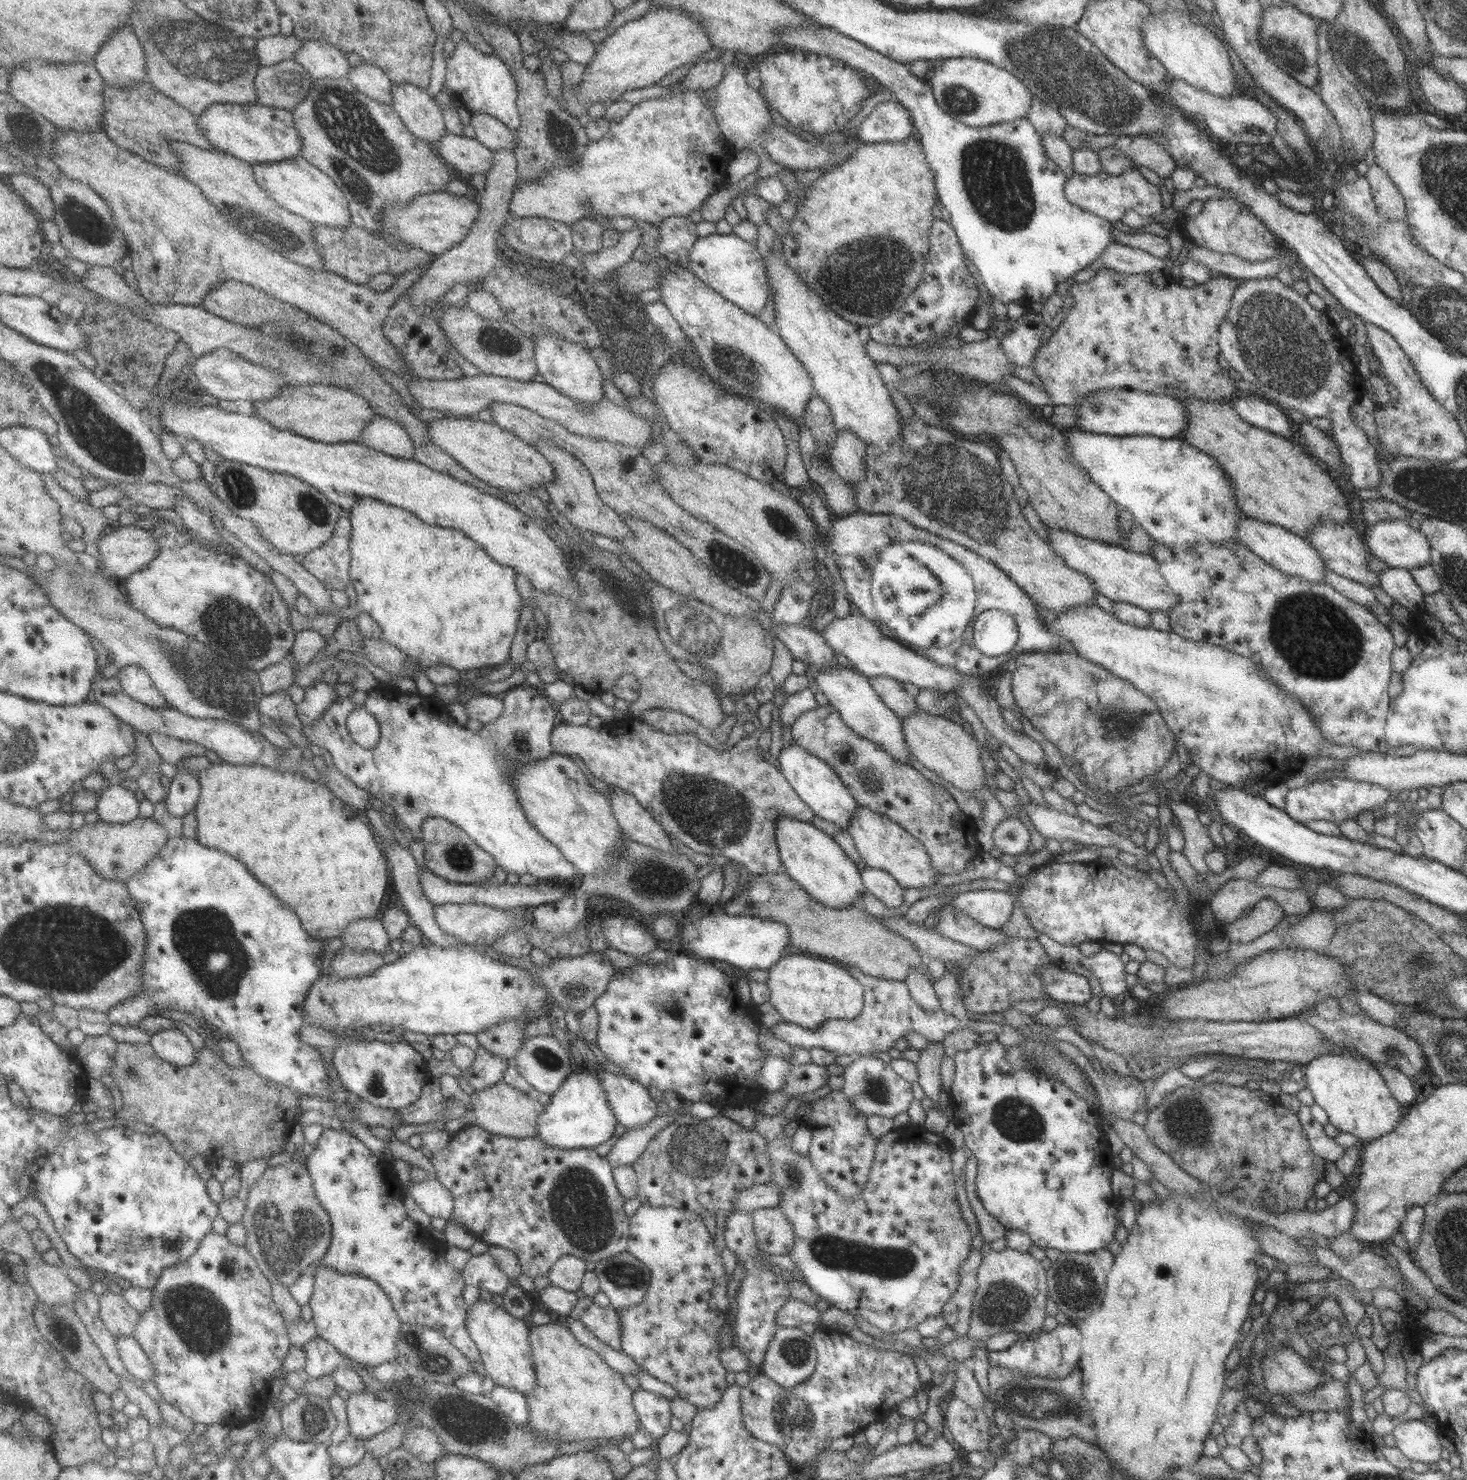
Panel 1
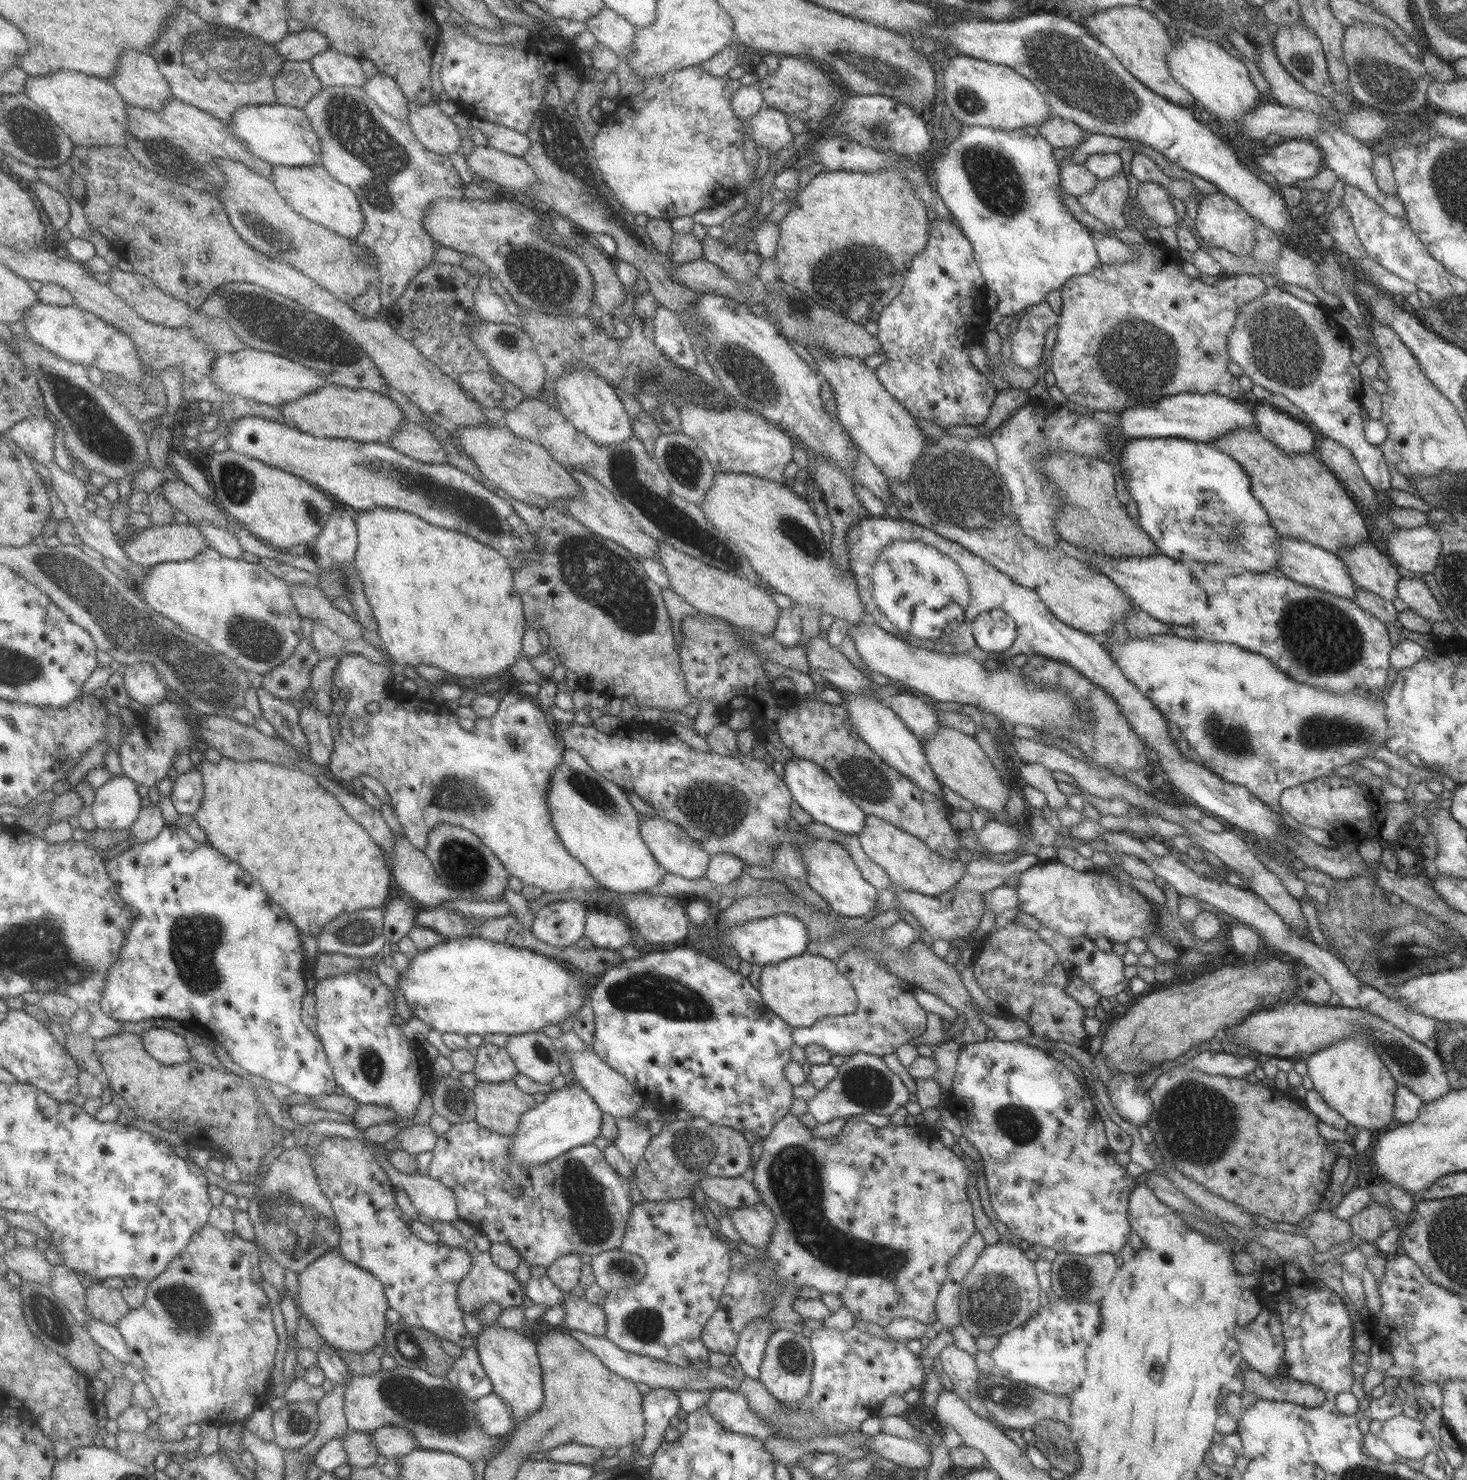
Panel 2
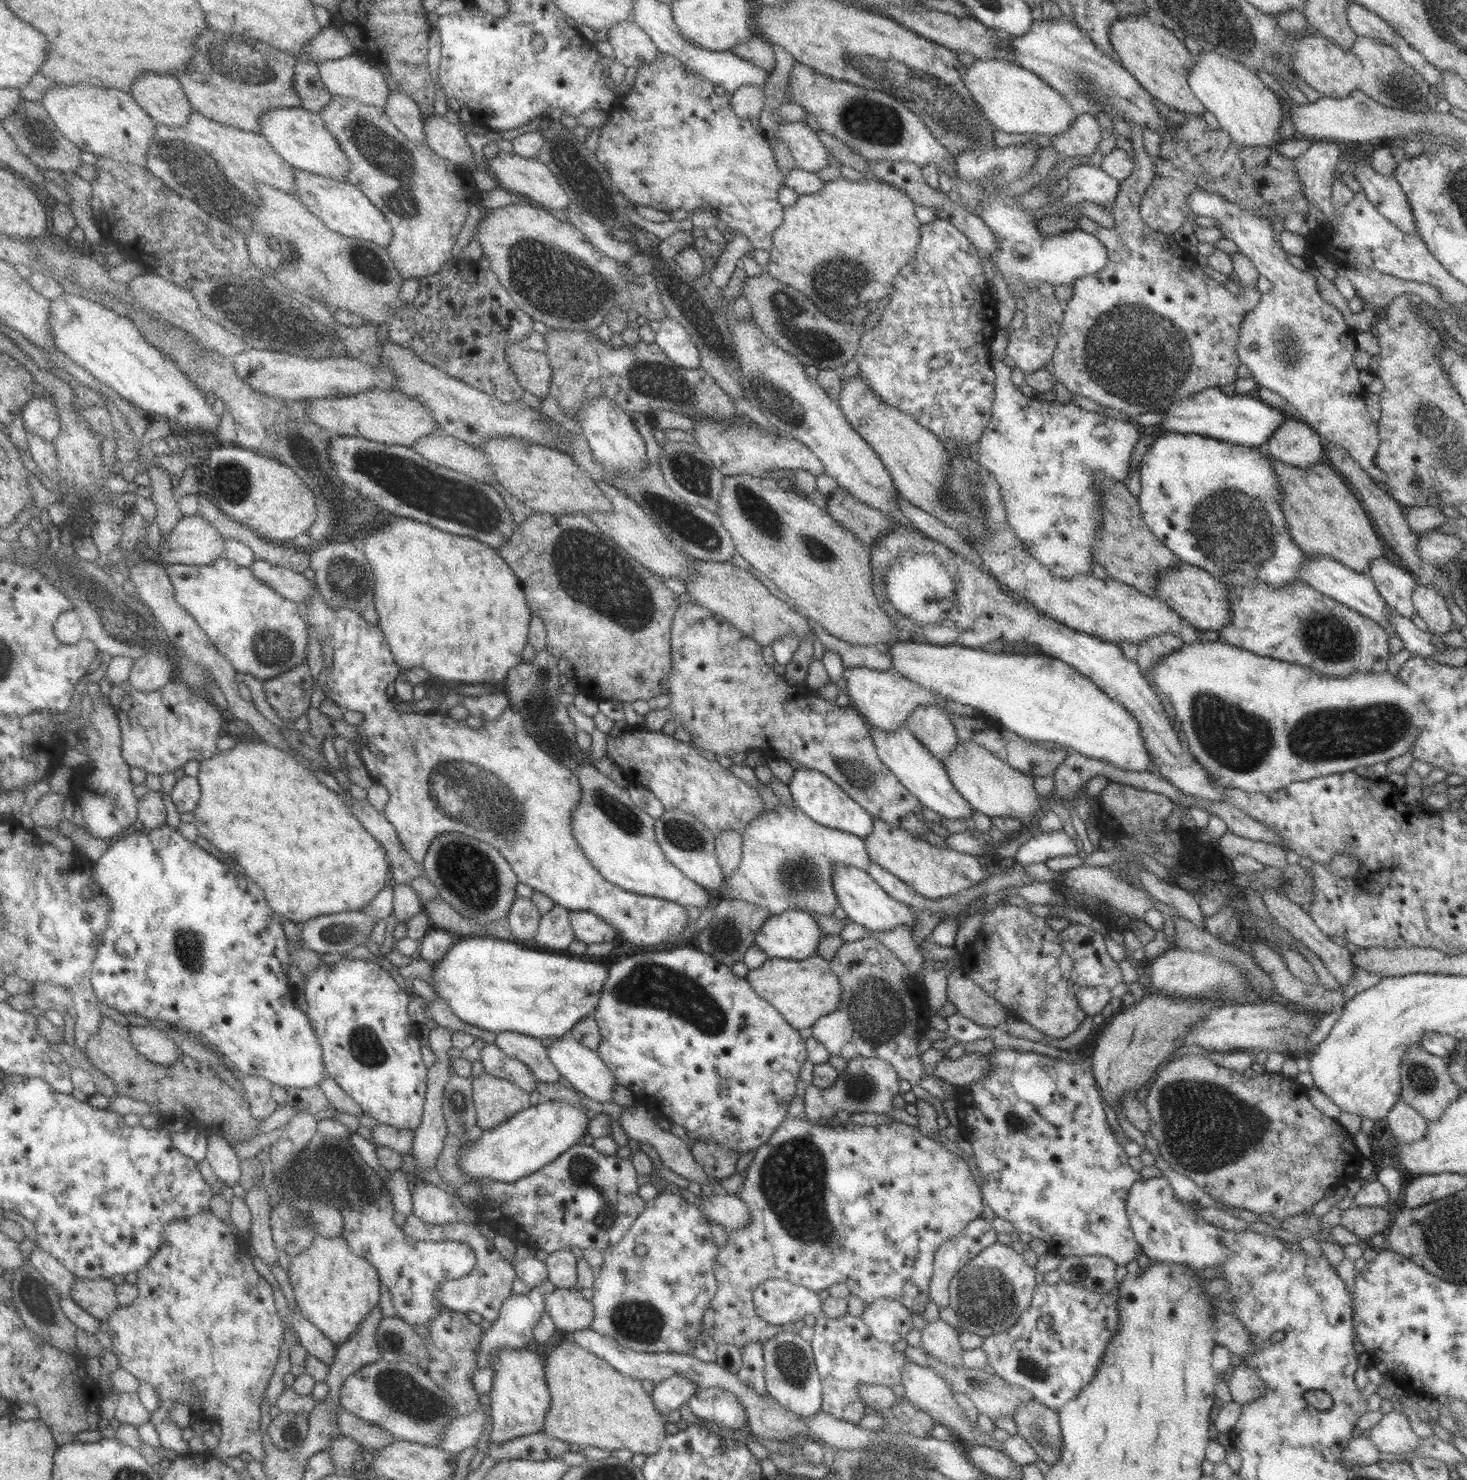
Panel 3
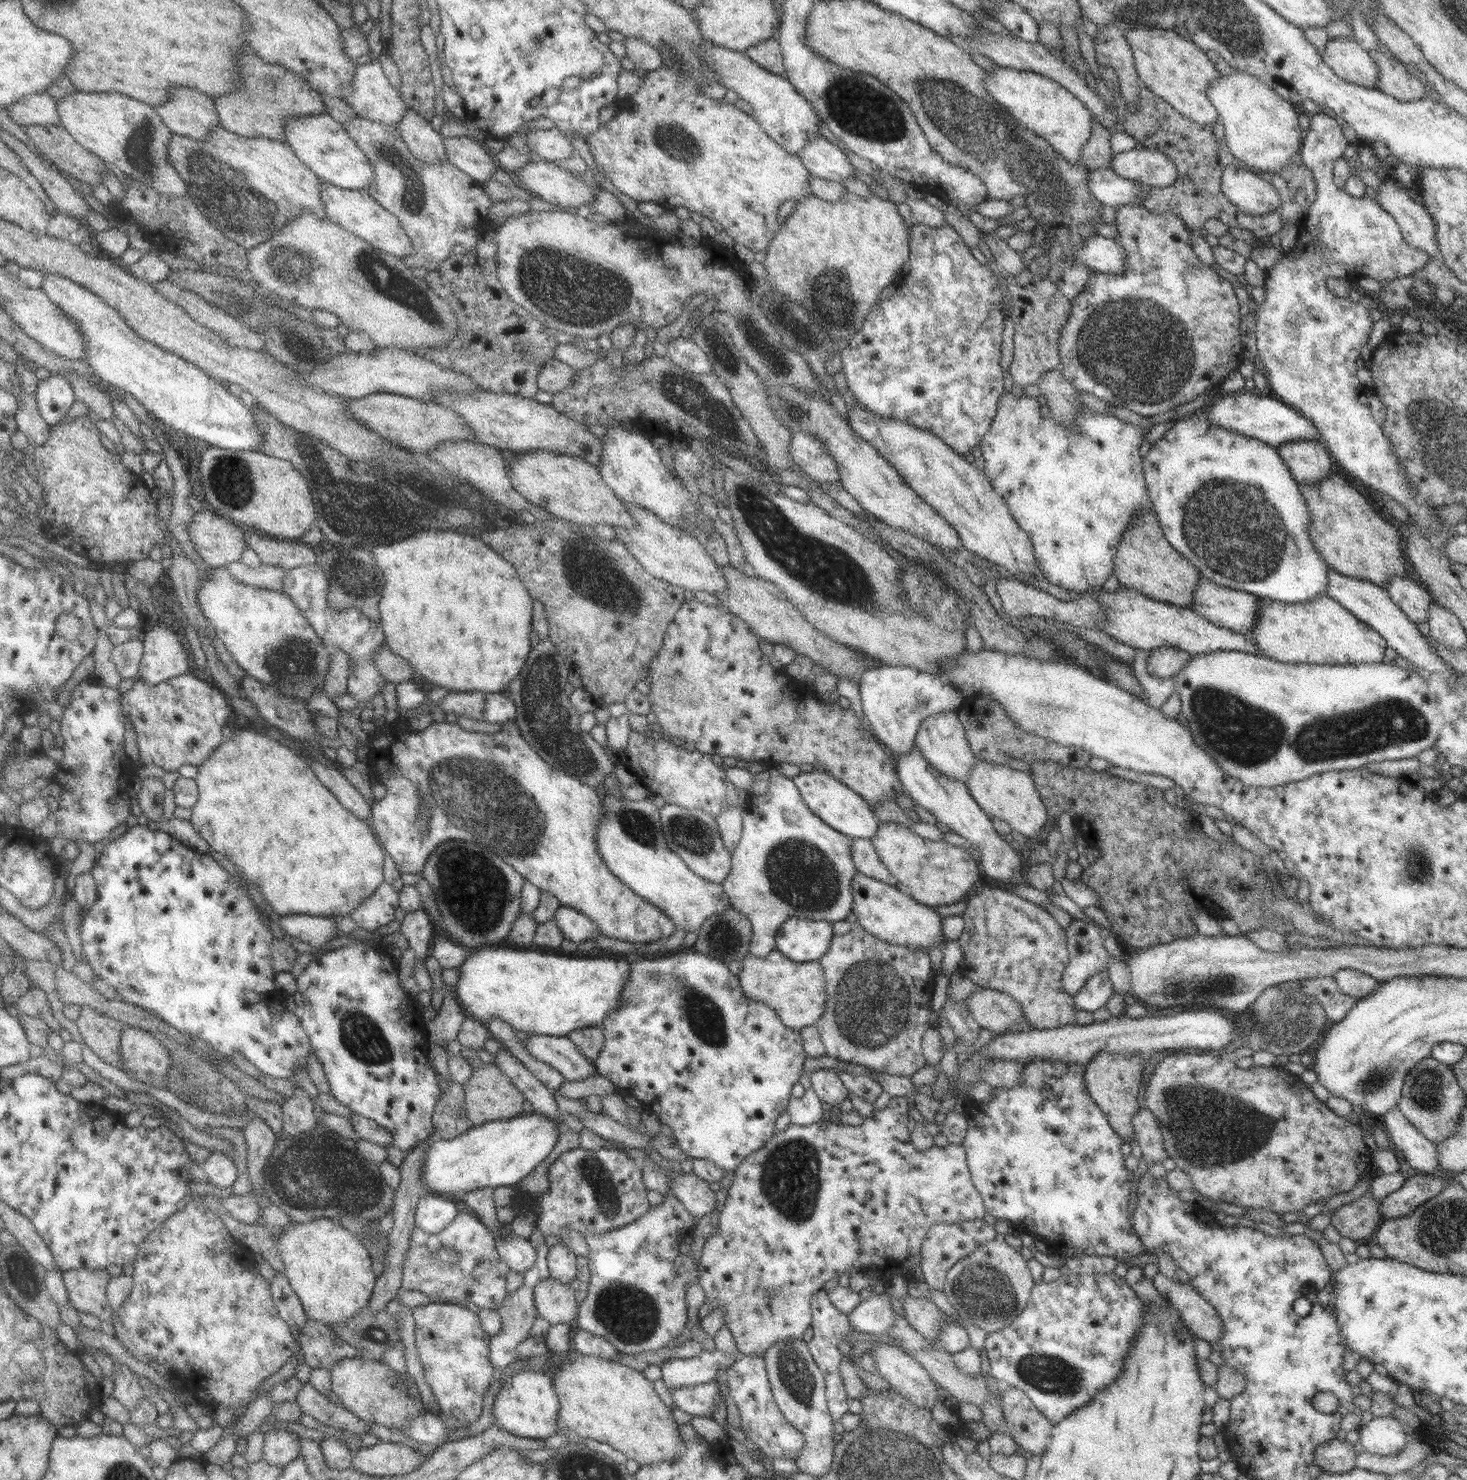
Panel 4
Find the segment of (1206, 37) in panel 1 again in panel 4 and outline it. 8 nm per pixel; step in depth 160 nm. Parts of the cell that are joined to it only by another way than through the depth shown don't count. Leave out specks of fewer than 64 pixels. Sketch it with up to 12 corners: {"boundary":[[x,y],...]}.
{"boundary":[[1237,70],[1206,94],[1238,164],[1298,160],[1300,111]]}

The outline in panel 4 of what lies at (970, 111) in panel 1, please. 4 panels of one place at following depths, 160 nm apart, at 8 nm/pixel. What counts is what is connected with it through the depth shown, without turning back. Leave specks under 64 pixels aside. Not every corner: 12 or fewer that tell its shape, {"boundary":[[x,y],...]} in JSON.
{"boundary":[[997,67],[985,91],[1070,164],[1093,118],[1054,79]]}

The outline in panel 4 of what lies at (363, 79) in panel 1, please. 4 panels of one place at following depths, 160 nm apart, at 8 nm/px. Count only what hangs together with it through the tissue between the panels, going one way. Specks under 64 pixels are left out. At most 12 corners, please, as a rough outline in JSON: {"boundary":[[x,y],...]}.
{"boundary":[[416,109],[399,125],[419,159],[449,159],[445,137]]}

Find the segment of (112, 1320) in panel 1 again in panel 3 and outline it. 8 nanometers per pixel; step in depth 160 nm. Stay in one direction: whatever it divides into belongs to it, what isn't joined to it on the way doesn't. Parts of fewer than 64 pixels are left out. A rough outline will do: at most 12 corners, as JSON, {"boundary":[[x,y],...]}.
{"boundary":[[111,1278],[79,1279],[73,1298],[100,1321],[122,1308]]}

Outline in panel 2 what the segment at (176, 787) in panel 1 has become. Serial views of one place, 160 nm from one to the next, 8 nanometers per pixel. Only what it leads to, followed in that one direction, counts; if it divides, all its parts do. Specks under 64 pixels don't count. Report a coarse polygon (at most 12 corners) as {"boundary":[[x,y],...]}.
{"boundary":[[198,767],[174,780],[179,814],[196,815],[206,798]]}

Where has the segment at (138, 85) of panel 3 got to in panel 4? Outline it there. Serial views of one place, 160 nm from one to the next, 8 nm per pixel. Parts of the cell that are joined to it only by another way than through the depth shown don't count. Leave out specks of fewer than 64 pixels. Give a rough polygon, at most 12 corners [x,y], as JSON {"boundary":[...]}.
{"boundary":[[175,86],[156,107],[176,134],[206,140],[221,125],[215,98]]}

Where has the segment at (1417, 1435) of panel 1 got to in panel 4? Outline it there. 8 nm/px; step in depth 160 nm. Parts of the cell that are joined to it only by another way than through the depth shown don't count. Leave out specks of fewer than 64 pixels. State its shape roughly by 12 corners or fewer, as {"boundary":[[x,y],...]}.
{"boundary":[[1373,1417],[1359,1448],[1378,1456],[1399,1454],[1408,1443],[1402,1422]]}

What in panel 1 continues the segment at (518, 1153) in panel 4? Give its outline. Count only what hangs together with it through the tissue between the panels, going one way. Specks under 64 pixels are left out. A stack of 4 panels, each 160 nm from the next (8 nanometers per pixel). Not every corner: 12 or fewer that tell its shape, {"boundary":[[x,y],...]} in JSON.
{"boundary":[[575,1067],[539,1117],[551,1147],[596,1147],[619,1122],[597,1071]]}

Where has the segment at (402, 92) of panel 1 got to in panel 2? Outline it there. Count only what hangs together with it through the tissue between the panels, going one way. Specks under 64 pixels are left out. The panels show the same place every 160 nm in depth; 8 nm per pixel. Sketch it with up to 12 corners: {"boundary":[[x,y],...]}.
{"boundary":[[410,100],[409,122],[430,150],[460,155],[464,132],[438,102]]}

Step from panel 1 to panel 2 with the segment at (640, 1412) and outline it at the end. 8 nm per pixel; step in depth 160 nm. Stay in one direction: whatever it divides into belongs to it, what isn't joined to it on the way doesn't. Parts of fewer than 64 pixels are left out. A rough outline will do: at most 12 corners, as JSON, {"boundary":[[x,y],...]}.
{"boundary":[[672,1389],[643,1397],[645,1433],[637,1455],[654,1455],[681,1409]]}

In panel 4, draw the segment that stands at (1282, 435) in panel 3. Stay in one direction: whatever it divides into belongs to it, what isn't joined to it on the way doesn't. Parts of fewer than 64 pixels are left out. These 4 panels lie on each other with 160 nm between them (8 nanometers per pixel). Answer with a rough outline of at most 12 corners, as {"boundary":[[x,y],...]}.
{"boundary":[[1316,439],[1276,447],[1290,474],[1315,485],[1332,468],[1330,454]]}

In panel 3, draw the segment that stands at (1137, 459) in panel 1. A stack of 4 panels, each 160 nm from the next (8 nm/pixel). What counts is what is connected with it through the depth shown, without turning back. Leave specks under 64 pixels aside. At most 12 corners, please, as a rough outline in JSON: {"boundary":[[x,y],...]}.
{"boundary":[[1154,438],[1146,526],[1220,582],[1275,587],[1306,553],[1270,454]]}

